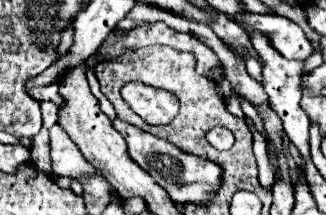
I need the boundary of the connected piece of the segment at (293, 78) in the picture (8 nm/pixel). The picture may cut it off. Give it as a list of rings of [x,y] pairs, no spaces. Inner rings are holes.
[[[244,28],[250,36],[250,42],[254,44],[254,50],[258,52],[260,60],[262,60],[262,86],[268,94],[268,100],[270,100],[270,108],[280,116],[282,124],[284,124],[284,132],[286,136],[294,142],[294,146],[298,148],[300,152],[300,158],[302,160],[310,160],[310,144],[308,144],[308,126],[310,126],[310,120],[306,116],[306,112],[302,112],[300,108],[300,84],[302,84],[302,62],[288,62],[282,54],[278,54],[278,50],[270,44],[270,40],[266,40],[266,36],[262,36],[260,32],[254,32],[252,28]]]

